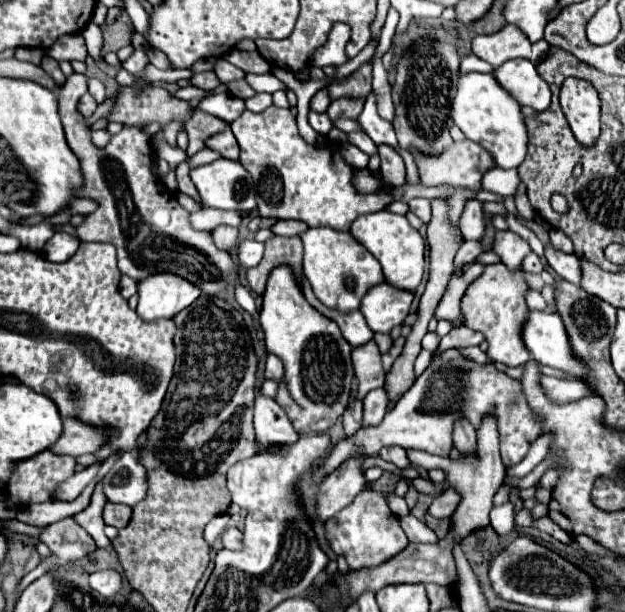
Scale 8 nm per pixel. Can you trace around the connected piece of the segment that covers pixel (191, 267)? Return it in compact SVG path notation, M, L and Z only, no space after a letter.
M77 73L67 77L67 83L57 91L65 137L71 151L79 157L85 181L79 195L97 203L97 209L77 225L79 239L115 245L119 271L135 281L159 271L171 271L189 279L207 295L223 291L235 261L227 251L215 247L211 233L195 231L189 225L189 213L177 203L175 195L165 191L161 179L151 171L155 163L151 135L145 133L145 127L125 125L111 137L107 147L95 147L89 139L91 129L85 125L85 117L77 113L77 101L83 93L87 93L87 77Z

